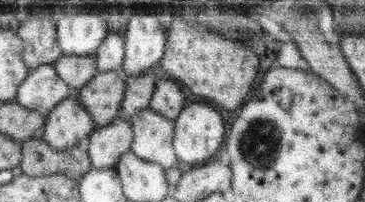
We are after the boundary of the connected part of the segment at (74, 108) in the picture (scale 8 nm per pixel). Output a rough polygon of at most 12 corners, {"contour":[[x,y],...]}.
{"contour":[[74,93],[45,118],[38,136],[56,151],[95,130]]}

